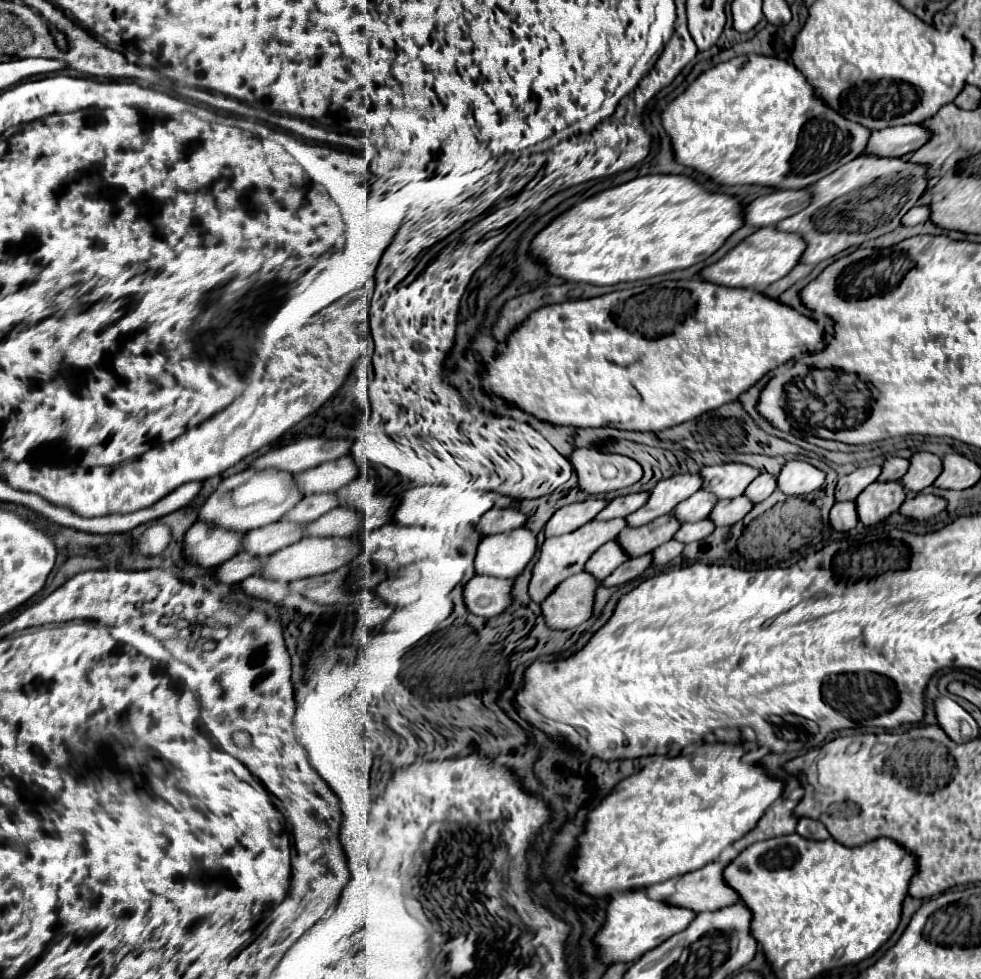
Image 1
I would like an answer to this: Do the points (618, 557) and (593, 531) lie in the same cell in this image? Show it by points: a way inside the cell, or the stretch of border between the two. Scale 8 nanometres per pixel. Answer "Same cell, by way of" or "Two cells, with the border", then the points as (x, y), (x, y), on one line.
Two cells, with the border (584, 571), (584, 566), (592, 557), (592, 554), (595, 554), (596, 550), (599, 550), (600, 546), (603, 546), (606, 542), (616, 539)

